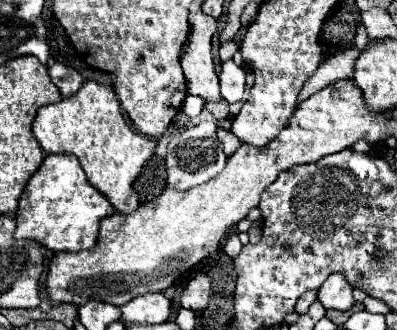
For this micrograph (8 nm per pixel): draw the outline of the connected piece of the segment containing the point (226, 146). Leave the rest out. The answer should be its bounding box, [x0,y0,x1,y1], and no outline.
[218,128,240,156]

